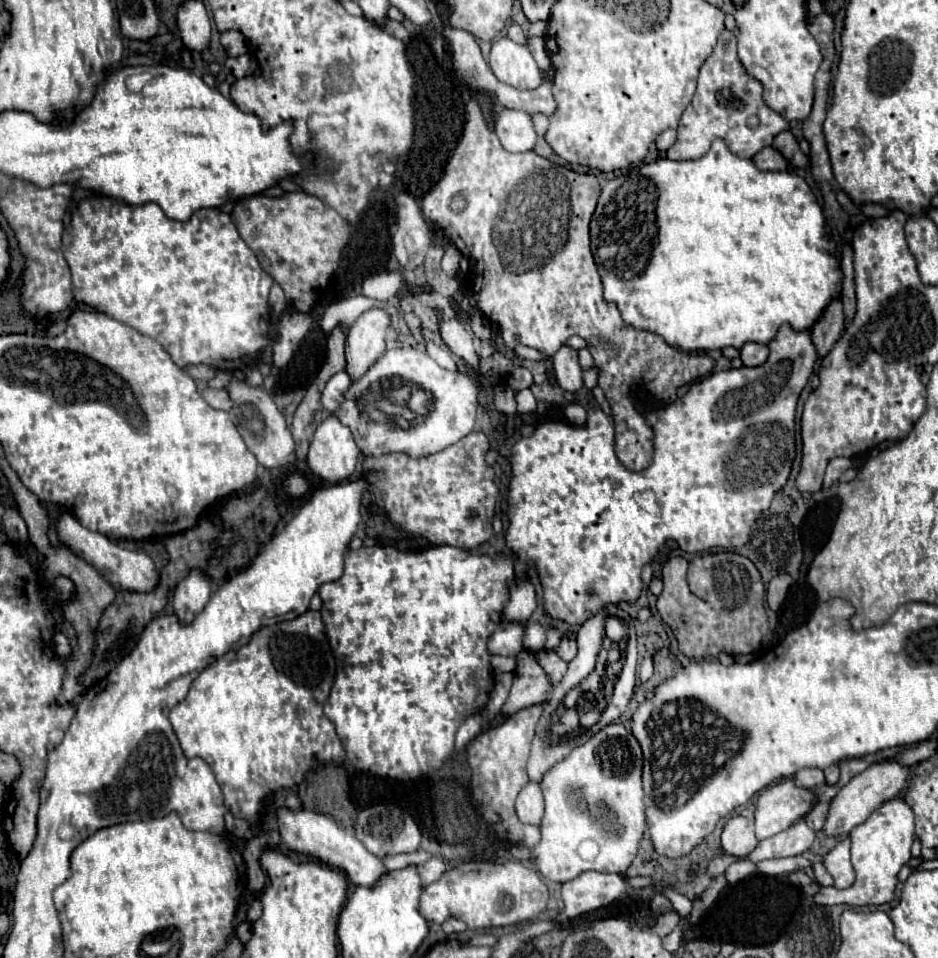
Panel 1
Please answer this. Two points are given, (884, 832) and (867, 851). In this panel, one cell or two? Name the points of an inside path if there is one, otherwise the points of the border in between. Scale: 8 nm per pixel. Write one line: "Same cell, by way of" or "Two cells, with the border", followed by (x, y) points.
Same cell, by way of (875, 841)

